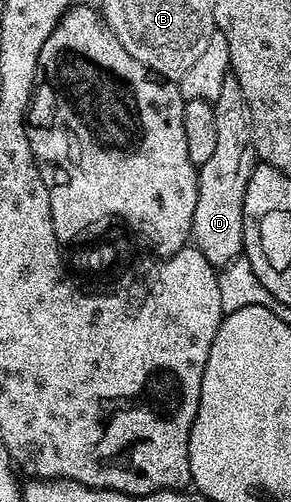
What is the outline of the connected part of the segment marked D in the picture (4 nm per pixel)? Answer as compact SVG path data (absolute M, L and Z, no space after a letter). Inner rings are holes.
M232 76L225 78L223 89L212 104L219 137L215 143L215 153L197 171L197 203L191 242L199 252L203 252L203 256L207 256L214 268L222 268L242 257L245 245L243 204L251 172L259 159L253 146L251 108L243 96L243 88L239 88L239 80Z

